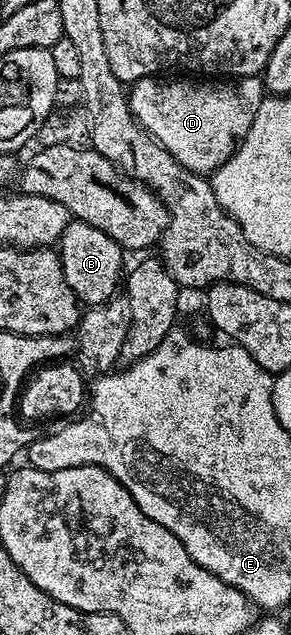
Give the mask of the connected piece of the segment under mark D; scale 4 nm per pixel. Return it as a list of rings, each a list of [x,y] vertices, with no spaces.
[[[164,76],[139,78],[131,83],[128,90],[128,103],[132,115],[142,124],[150,136],[154,136],[186,169],[196,174],[211,175],[236,151],[240,141],[250,132],[250,124],[254,124],[254,116],[258,116],[258,108],[264,103],[266,91],[259,77],[238,78],[235,80],[196,80],[200,82],[183,82],[180,78],[172,78],[167,82]]]

